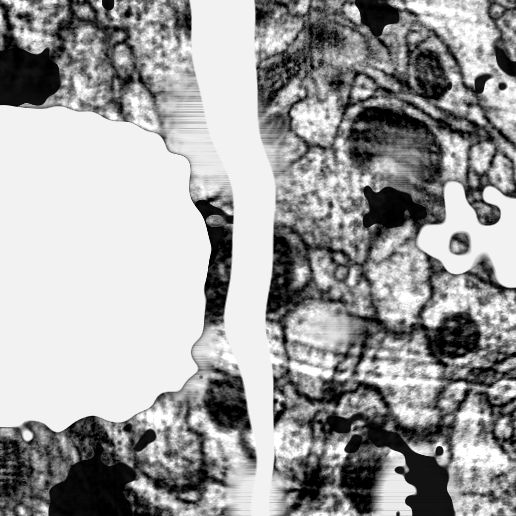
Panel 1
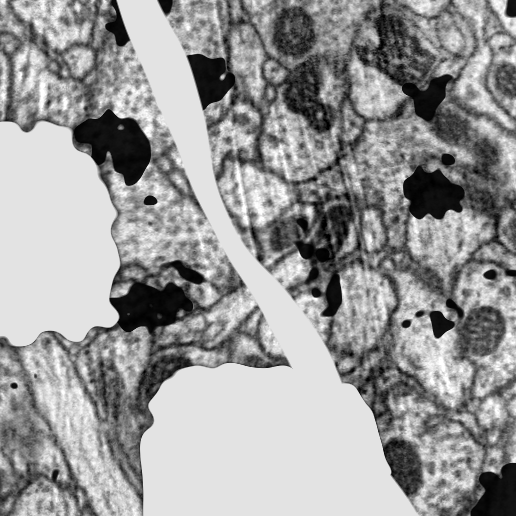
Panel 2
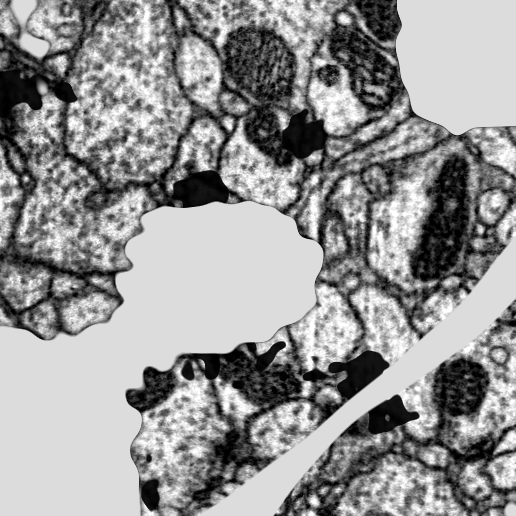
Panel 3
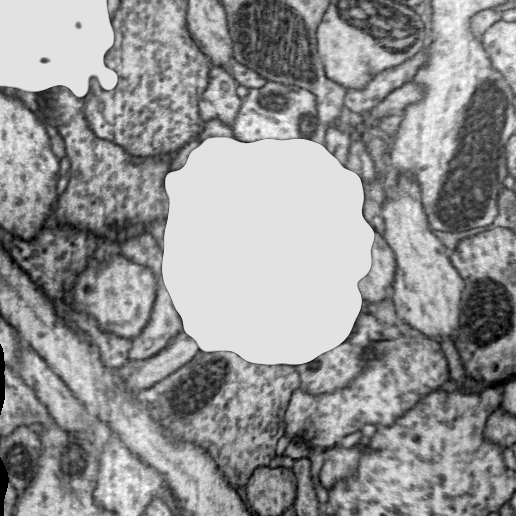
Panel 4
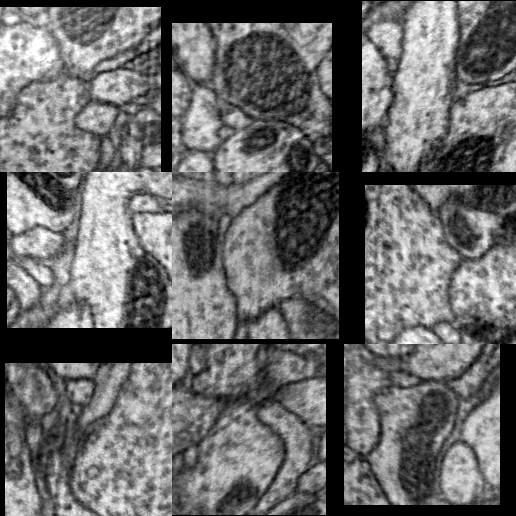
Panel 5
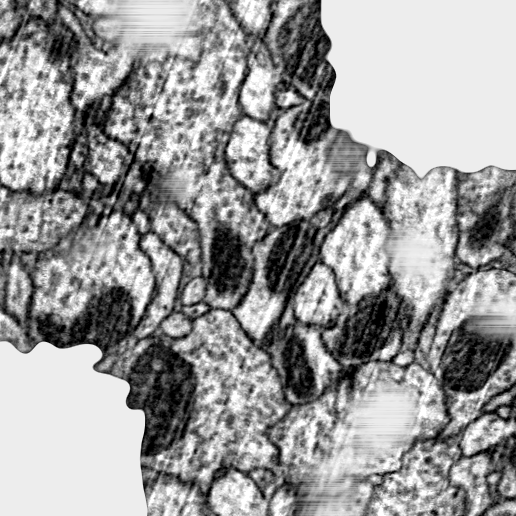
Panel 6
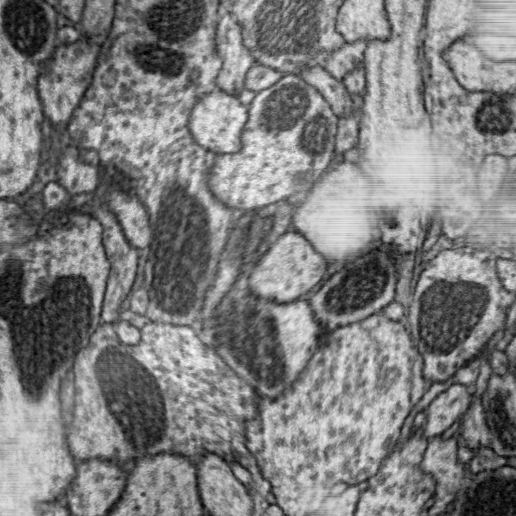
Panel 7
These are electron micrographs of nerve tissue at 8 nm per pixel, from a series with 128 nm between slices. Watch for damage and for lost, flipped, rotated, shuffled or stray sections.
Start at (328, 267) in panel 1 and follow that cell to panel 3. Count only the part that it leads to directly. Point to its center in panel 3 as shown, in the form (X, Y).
(335, 243)

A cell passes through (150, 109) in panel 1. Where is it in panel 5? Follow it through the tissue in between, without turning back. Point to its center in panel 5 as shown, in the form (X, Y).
(192, 43)

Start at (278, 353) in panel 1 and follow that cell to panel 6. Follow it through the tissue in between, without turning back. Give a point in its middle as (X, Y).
(316, 302)

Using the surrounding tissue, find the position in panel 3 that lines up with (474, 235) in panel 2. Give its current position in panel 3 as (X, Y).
(434, 266)

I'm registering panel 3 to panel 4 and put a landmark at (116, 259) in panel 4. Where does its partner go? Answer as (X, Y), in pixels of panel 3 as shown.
(75, 278)

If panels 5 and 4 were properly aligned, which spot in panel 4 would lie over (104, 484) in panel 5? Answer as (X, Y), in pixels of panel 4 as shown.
(113, 112)

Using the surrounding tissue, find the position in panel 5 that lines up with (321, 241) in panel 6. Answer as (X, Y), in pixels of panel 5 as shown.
(458, 408)

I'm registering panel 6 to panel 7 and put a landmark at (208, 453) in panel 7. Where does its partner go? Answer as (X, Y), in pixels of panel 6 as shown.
(219, 453)

